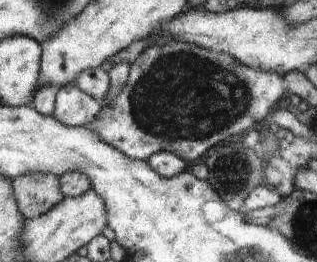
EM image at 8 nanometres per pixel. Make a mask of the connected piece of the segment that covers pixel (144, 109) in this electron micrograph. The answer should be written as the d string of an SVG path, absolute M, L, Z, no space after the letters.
M172 41L169 44L162 46L155 44L144 49L143 53L141 53L139 57L135 59L135 62L130 65L130 74L128 75L128 80L123 86L121 93L108 106L103 107L100 115L96 118L96 121L93 122L93 125L91 125L91 129L93 132L97 132L98 136L101 137L102 140L105 140L107 144L116 147L120 152L123 152L131 159L147 161L154 153L163 151L178 155L187 163L193 163L193 161L197 161L201 155L205 155L205 152L209 148L221 143L226 137L239 135L239 133L247 133L247 131L257 128L260 121L266 119L270 111L279 107L281 104L279 101L286 102L287 95L285 92L286 88L284 87L283 77L278 73L264 72L241 65L230 55L206 50L196 45L177 41Z

